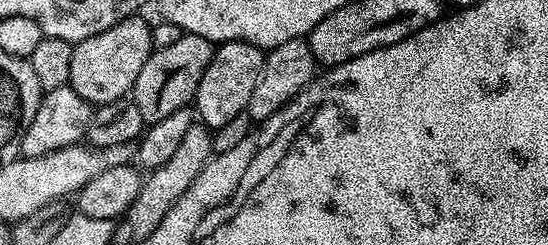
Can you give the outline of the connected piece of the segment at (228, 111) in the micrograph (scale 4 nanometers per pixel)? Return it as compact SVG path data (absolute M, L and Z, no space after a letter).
M244 41L217 44L212 61L208 61L208 69L204 69L204 77L200 77L200 85L194 94L197 118L207 128L217 129L245 112L248 101L252 101L252 92L256 90L256 81L260 81L265 60L263 48L256 45Z

